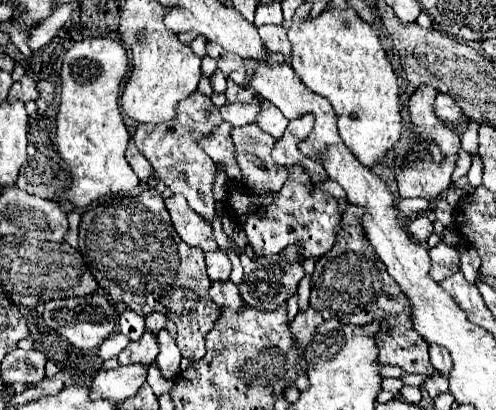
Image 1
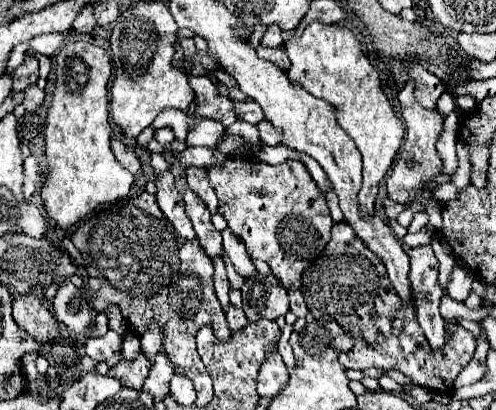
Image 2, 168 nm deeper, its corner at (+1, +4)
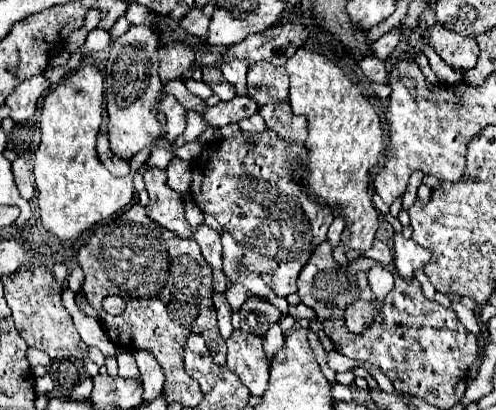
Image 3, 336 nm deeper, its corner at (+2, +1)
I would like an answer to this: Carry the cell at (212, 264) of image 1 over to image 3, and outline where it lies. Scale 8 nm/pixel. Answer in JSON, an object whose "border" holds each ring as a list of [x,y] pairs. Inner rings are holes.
{"border":[[[217,293],[213,295],[213,305],[215,305],[215,311],[217,311],[219,333],[221,333],[223,339],[229,339],[231,333],[233,333],[233,327],[231,327],[231,313],[233,313],[233,309],[231,309],[231,305],[225,299],[223,293],[221,295],[217,295]]]}

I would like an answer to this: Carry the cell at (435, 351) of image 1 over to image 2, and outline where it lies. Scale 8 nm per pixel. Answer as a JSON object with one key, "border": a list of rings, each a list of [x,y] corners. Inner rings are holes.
{"border":[[[416,246],[408,248],[406,252],[410,256],[410,282],[414,296],[418,296],[418,322],[426,334],[430,348],[438,350],[446,344],[446,322],[440,316],[440,298],[444,296],[444,288],[438,282],[438,260],[430,246]]]}

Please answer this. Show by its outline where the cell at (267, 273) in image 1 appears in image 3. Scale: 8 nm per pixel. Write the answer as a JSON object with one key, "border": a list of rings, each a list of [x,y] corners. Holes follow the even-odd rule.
{"border":[[[249,299],[241,307],[241,331],[251,335],[265,335],[267,329],[281,319],[281,311],[261,299]]]}

